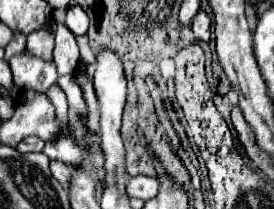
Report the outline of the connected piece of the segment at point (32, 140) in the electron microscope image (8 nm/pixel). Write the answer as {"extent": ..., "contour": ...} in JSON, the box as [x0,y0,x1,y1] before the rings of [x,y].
{"extent":[16,137,44,153],"contour":[[[26,137],[26,139],[22,139],[18,143],[16,149],[22,151],[22,153],[32,153],[32,151],[42,151],[42,147],[44,147],[42,139],[38,139],[38,137]]]}

